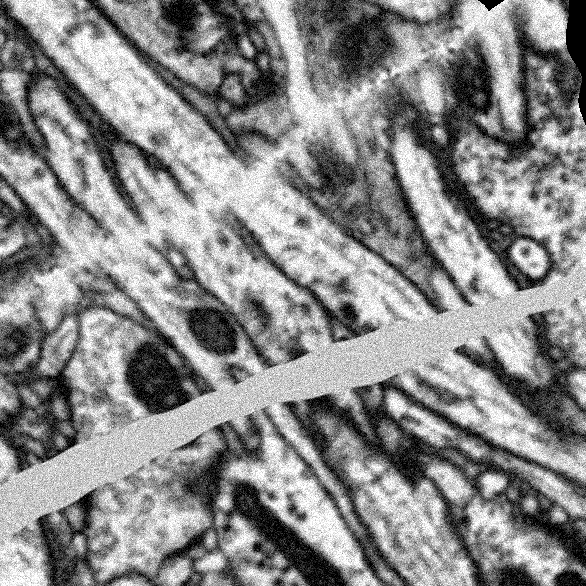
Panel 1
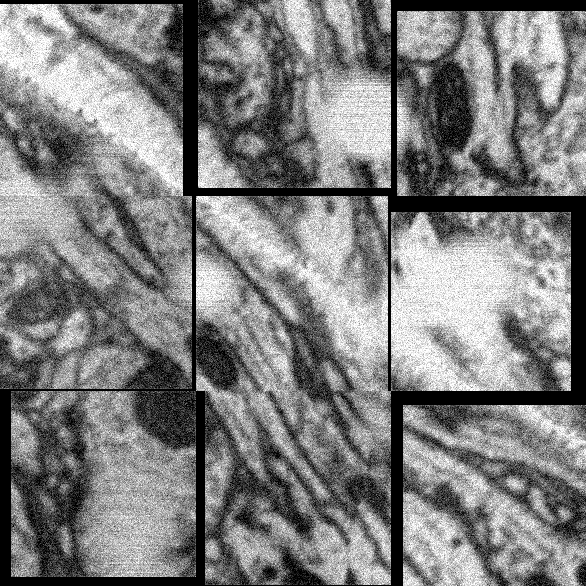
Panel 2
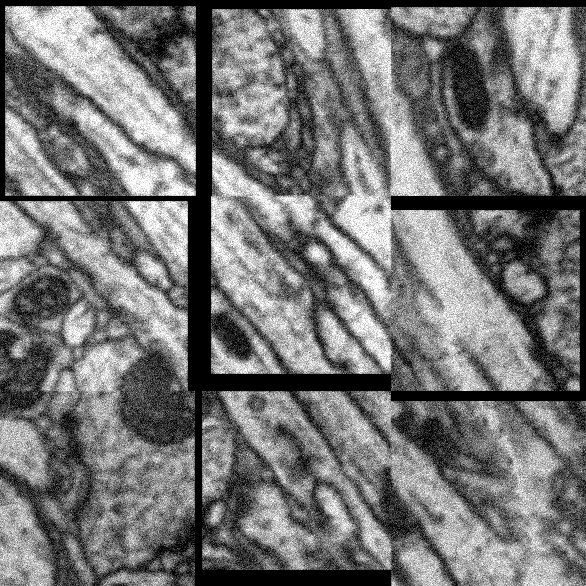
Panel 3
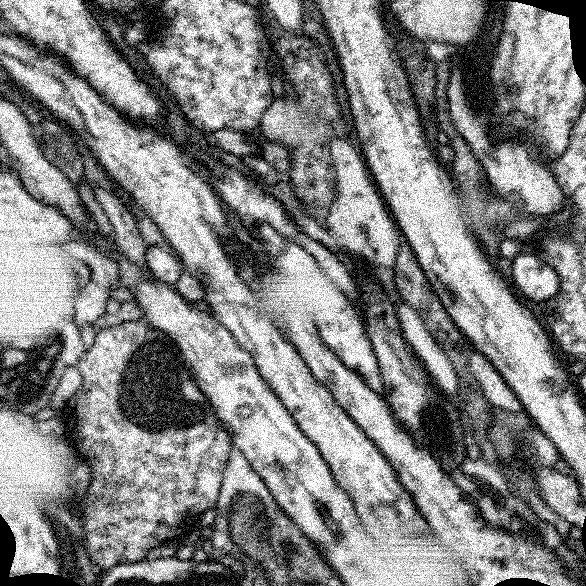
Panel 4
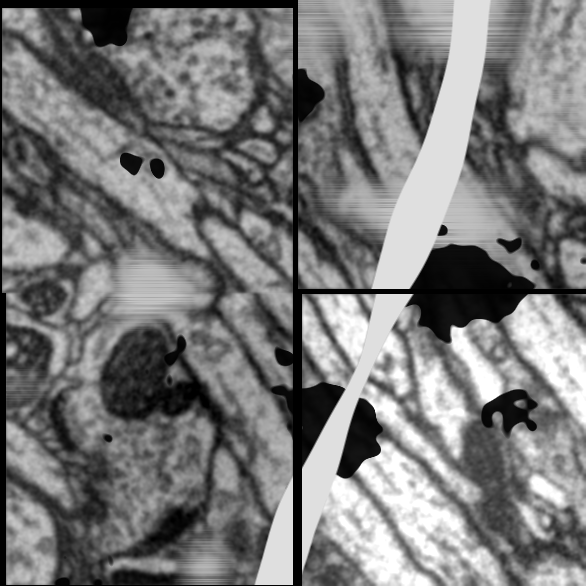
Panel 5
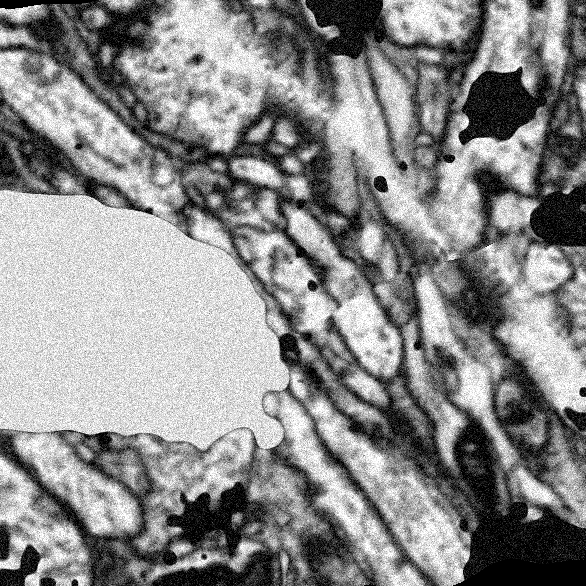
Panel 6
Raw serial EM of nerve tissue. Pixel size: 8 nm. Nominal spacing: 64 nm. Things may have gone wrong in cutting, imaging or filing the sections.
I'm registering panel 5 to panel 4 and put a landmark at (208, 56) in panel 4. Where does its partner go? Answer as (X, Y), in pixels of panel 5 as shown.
(179, 53)

